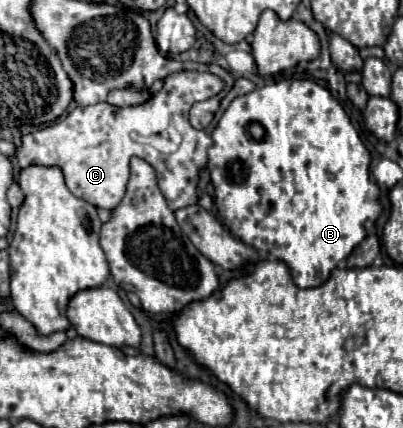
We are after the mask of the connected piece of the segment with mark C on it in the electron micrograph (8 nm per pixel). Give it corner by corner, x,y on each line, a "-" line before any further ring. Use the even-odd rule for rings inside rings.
186,69
172,73
166,77
164,87
142,105
120,109
110,103
96,103
90,107
76,107
56,125
22,137
16,161
20,167
60,167
68,189
78,199
112,211
122,201
122,195
126,195
130,159
140,157
154,167
158,187
172,211
196,205
196,187
200,171
208,165
206,151
212,145
212,129
196,131
190,125
188,111
194,103
206,101
222,89
224,81
214,73

